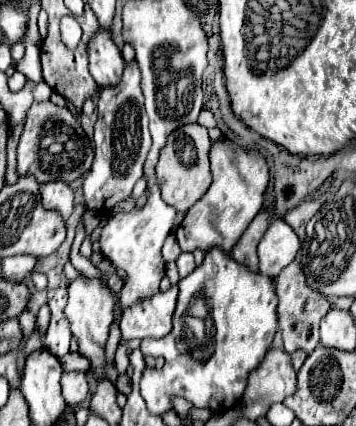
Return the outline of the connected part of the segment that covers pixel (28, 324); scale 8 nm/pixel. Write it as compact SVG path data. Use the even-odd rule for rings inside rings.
M26 308L19 315L18 319L24 336L21 340L21 343L23 343L23 341L25 341L25 338L31 335L31 333L33 333L35 330L36 316L31 313L28 308Z

